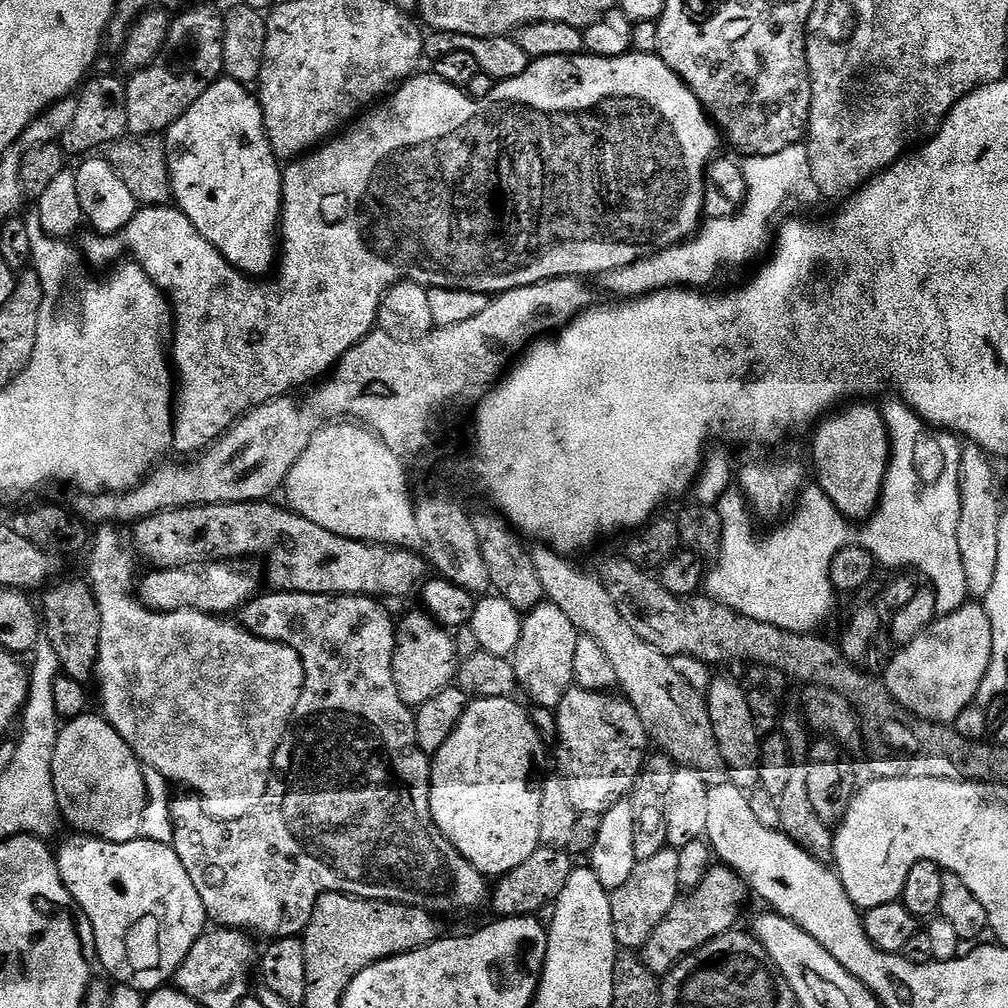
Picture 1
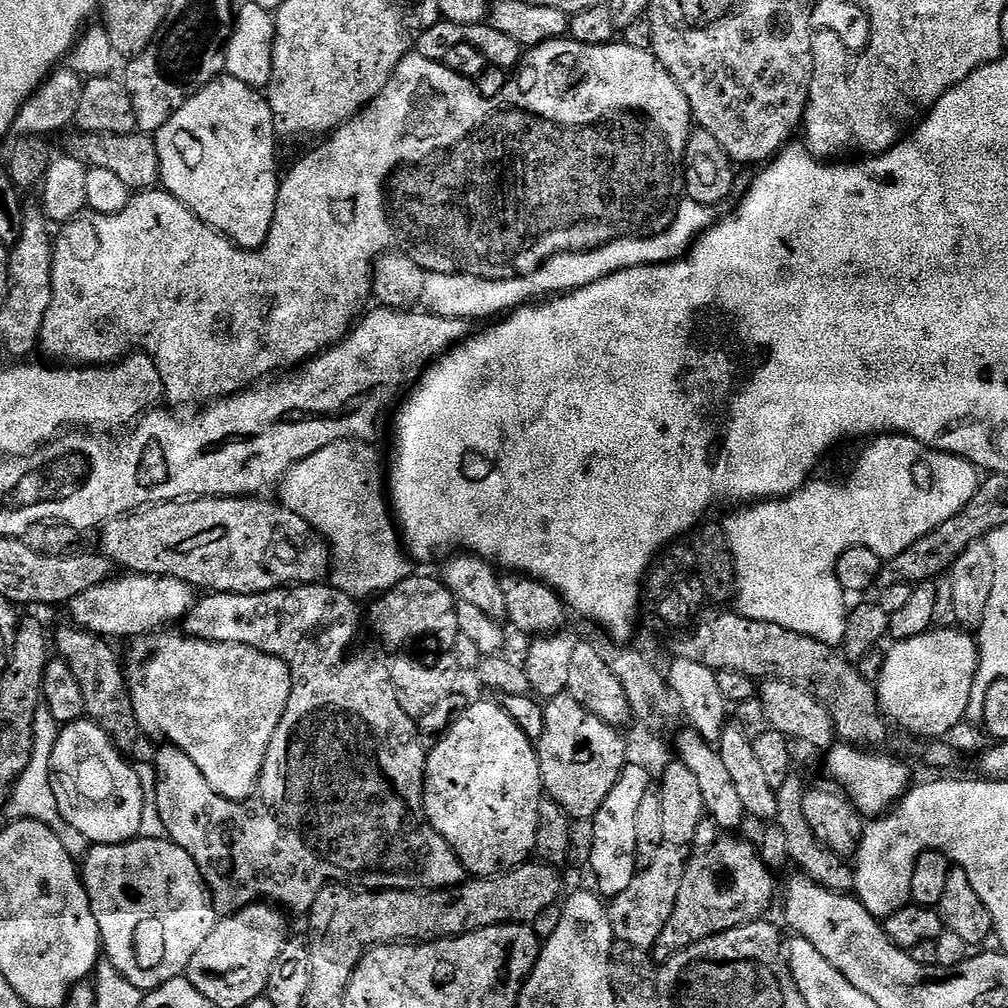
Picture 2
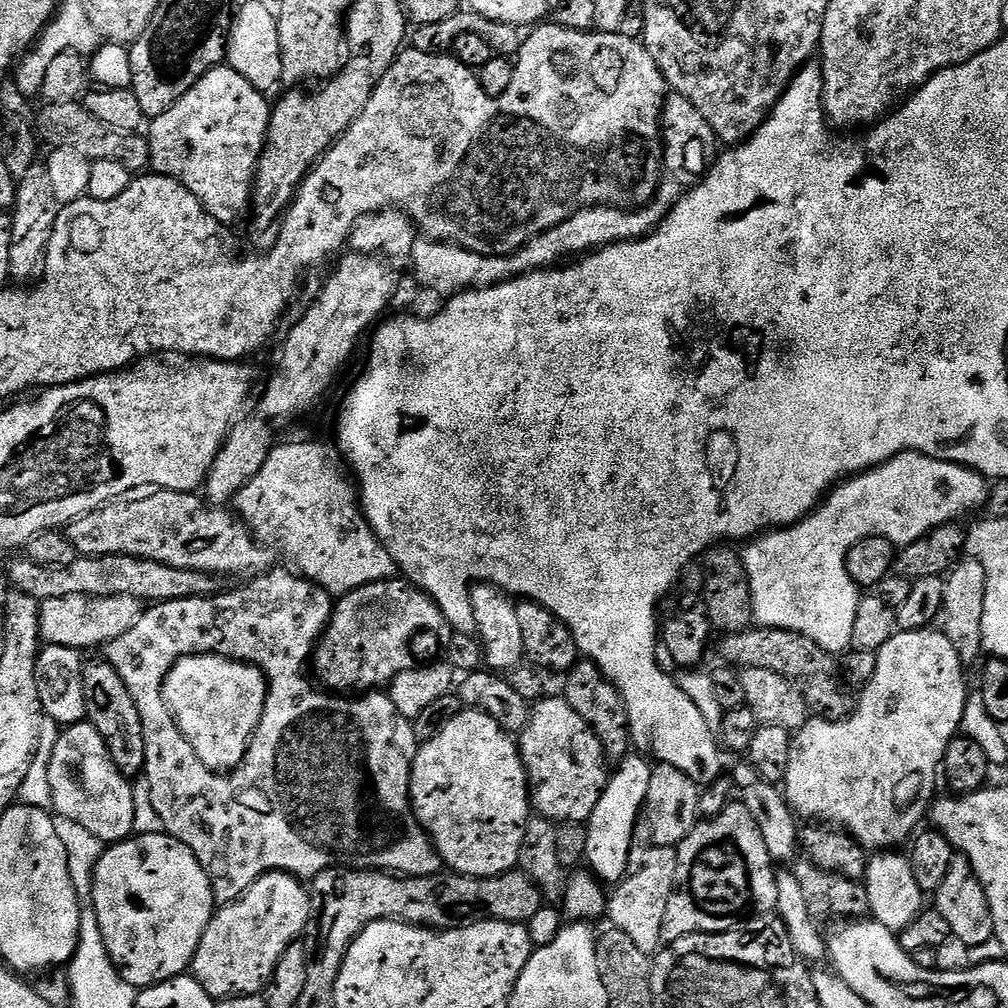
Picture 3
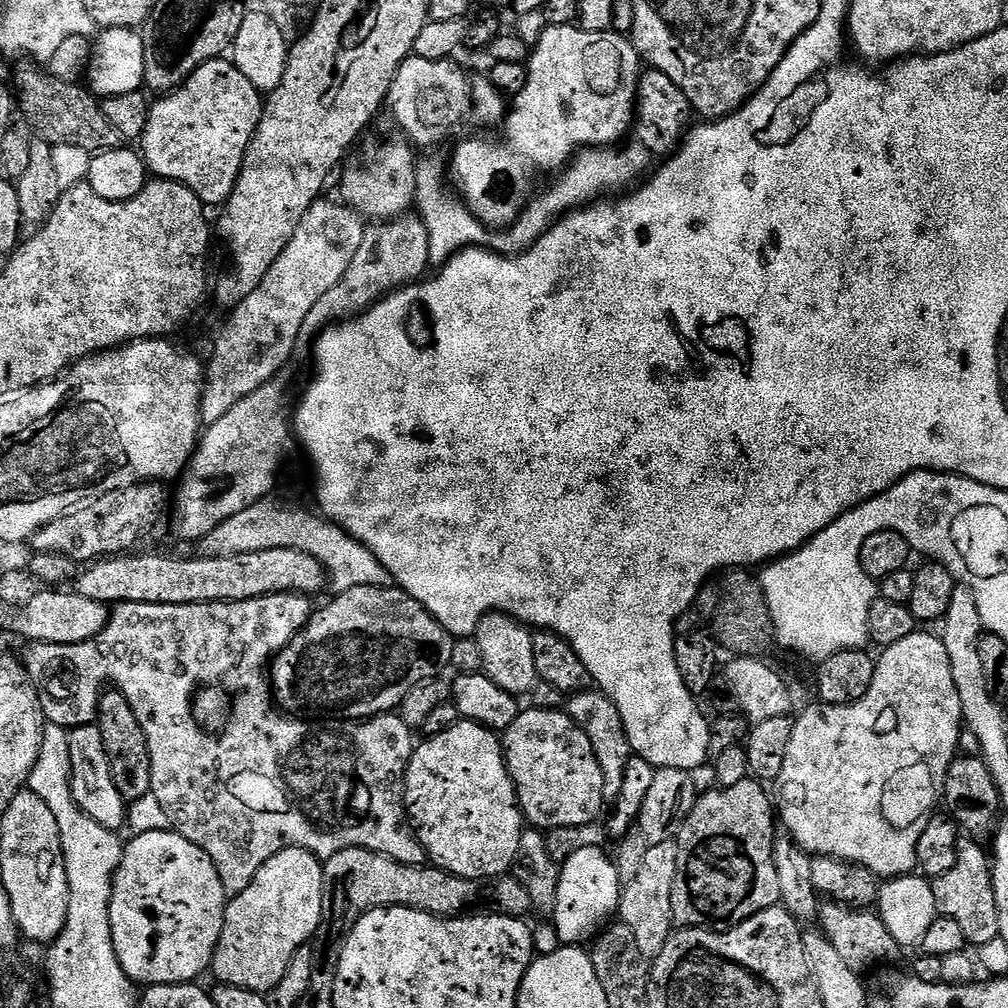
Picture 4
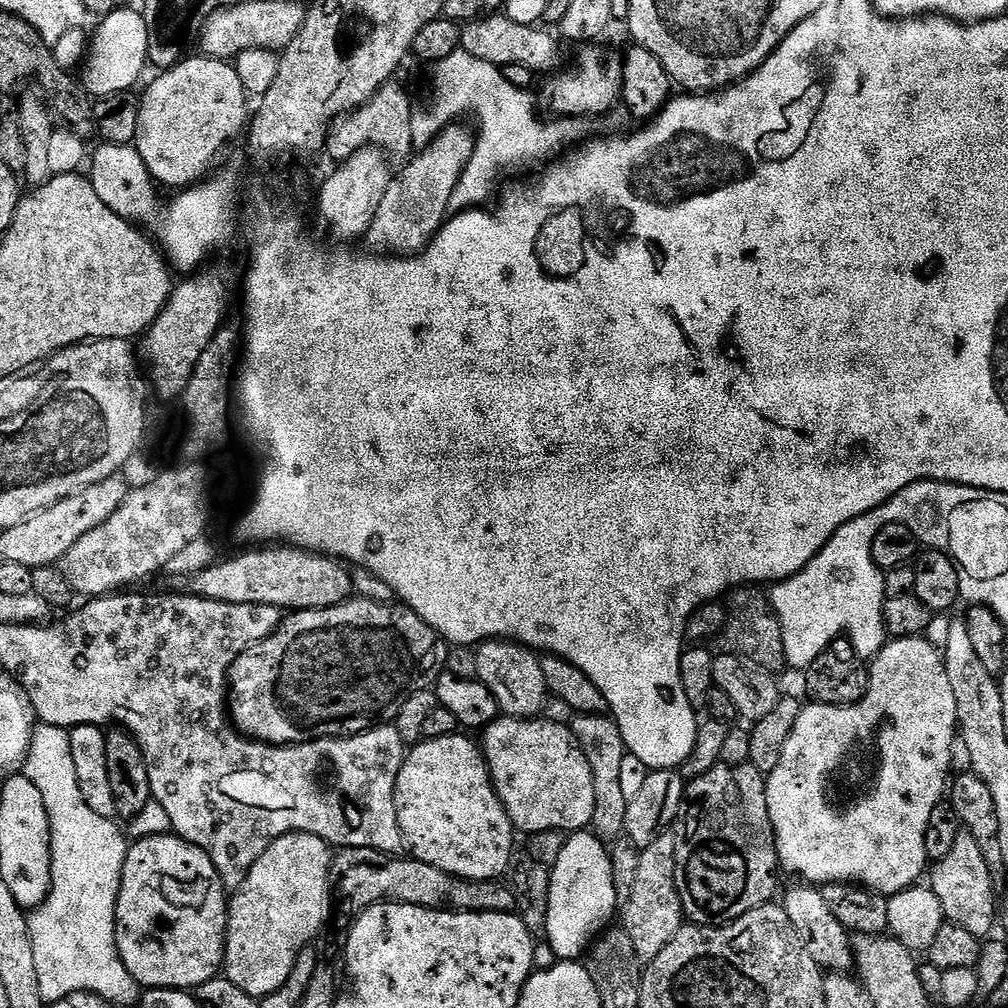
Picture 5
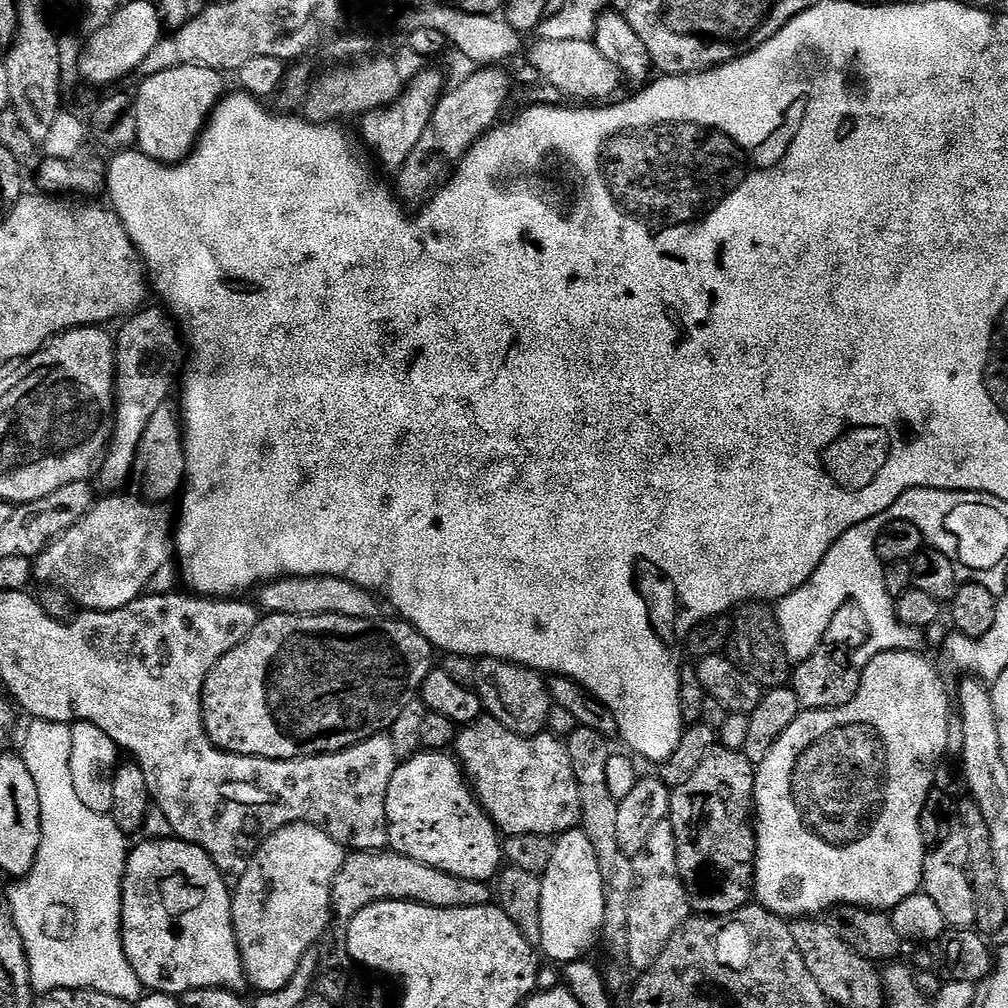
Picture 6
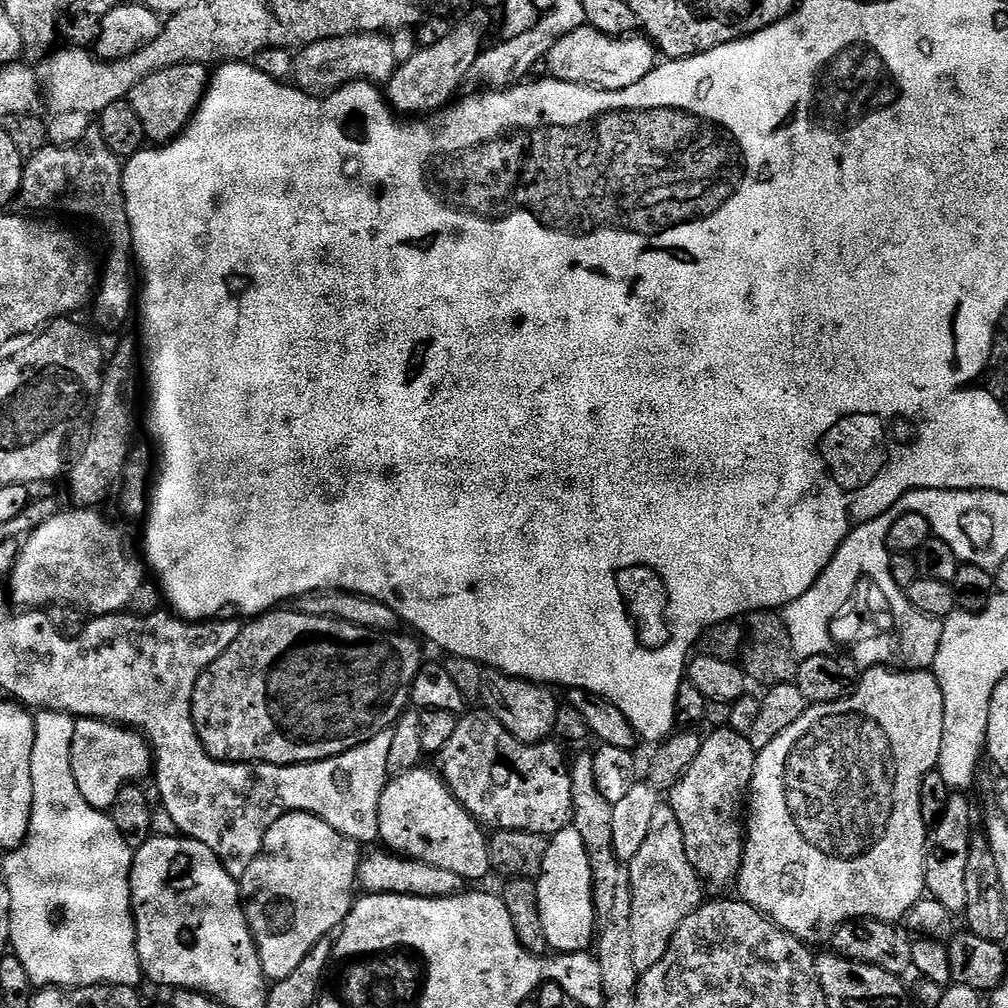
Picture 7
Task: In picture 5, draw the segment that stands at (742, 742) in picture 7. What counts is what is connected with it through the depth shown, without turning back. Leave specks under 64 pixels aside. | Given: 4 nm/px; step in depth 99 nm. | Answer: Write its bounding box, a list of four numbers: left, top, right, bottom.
[676,762,778,926]

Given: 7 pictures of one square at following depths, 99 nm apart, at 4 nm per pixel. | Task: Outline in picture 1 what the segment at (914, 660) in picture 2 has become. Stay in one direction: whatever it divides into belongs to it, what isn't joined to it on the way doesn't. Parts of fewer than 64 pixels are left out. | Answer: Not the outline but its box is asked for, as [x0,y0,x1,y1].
[882,603,992,724]

